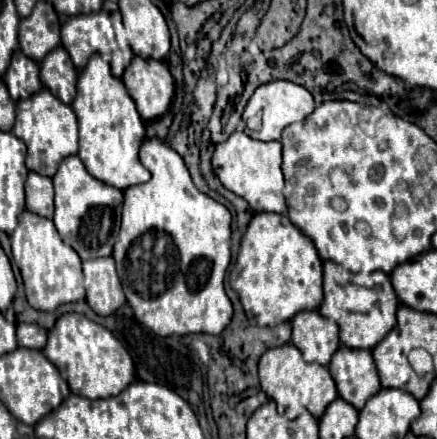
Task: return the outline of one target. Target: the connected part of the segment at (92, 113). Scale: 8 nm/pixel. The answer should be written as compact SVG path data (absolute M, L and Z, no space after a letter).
M94 54L84 70L79 71L76 90L72 110L78 116L78 156L84 162L86 170L94 178L118 190L148 182L150 172L138 158L138 148L144 142L144 120L140 118L132 96L128 94L128 90L124 90L124 82L112 74L108 62L104 62L100 54Z

